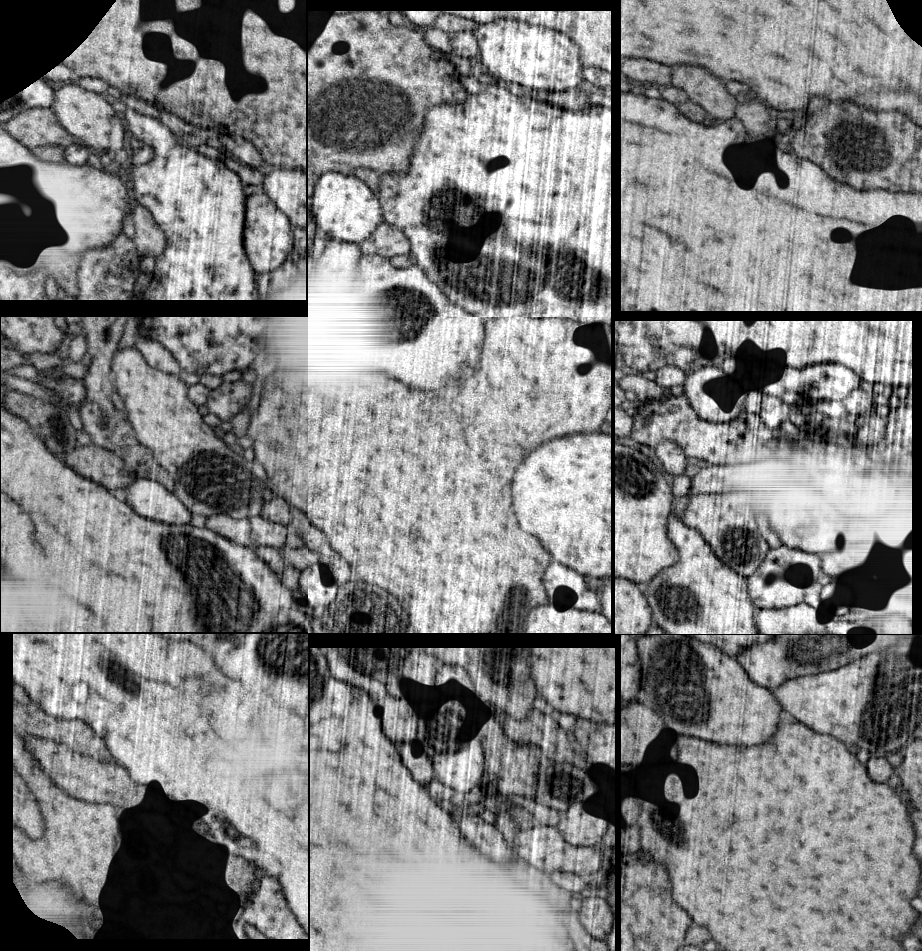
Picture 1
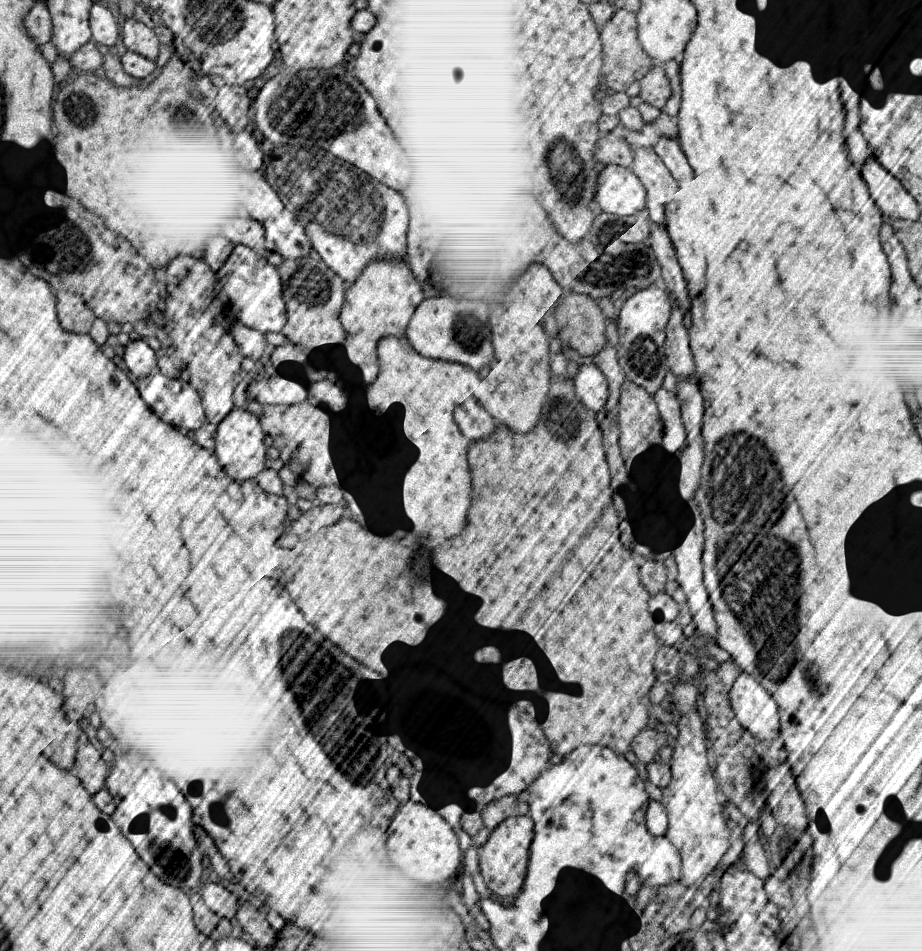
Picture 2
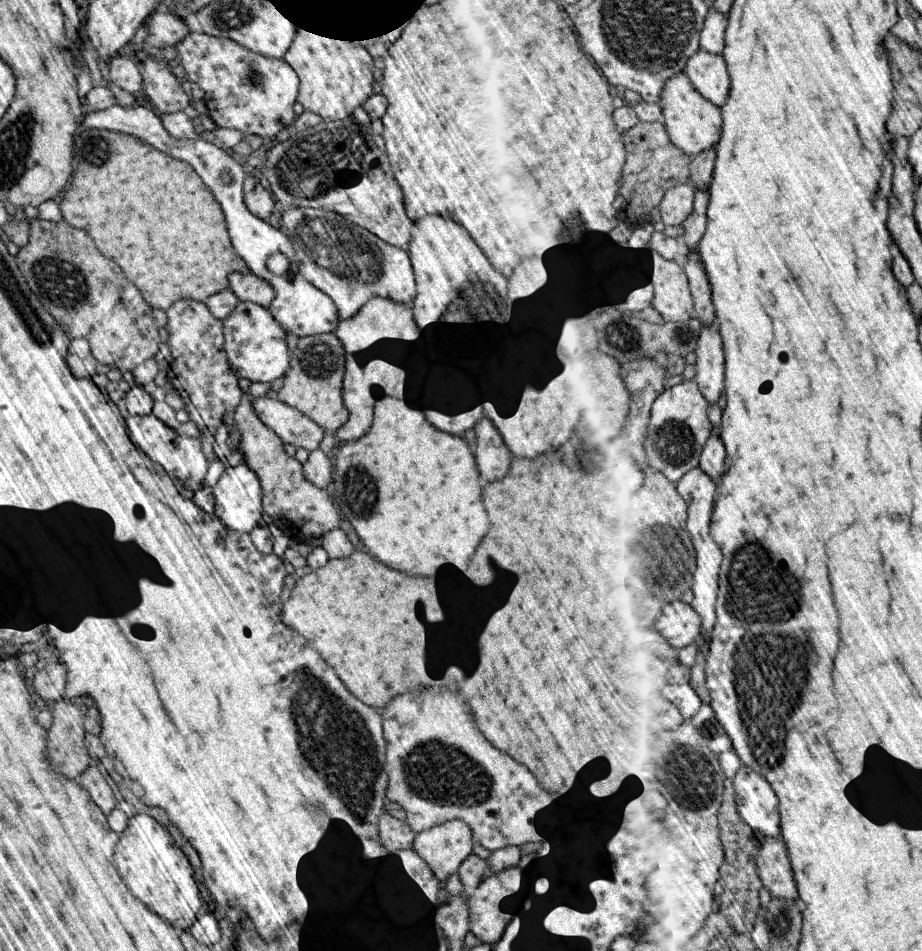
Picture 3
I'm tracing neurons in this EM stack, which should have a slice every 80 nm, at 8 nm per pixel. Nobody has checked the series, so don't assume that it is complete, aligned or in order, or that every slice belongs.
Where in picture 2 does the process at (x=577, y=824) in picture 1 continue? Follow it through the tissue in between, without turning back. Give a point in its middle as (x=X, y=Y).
(x=616, y=191)

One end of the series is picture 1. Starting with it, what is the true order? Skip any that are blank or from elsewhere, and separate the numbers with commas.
1, 3, 2

